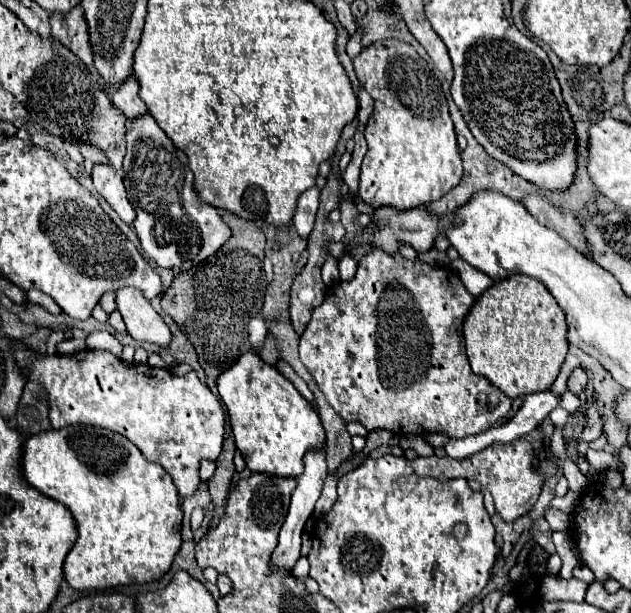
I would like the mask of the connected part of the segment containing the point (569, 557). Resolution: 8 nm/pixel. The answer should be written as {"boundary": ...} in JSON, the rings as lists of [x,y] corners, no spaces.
{"boundary":[[[554,531],[552,541],[556,545],[556,551],[560,553],[562,559],[562,571],[558,577],[568,579],[572,577],[572,569],[578,563],[578,551],[576,551],[576,543],[572,541],[572,537],[566,531]]]}

